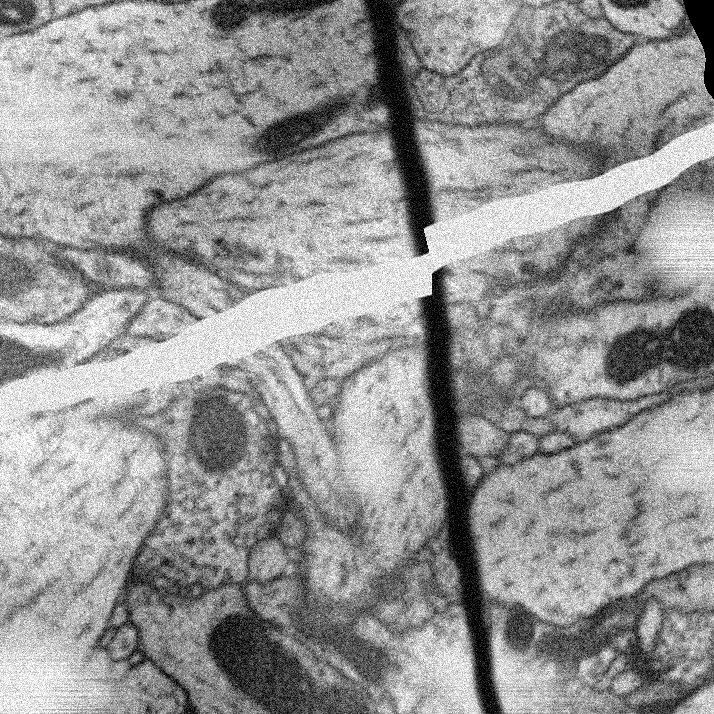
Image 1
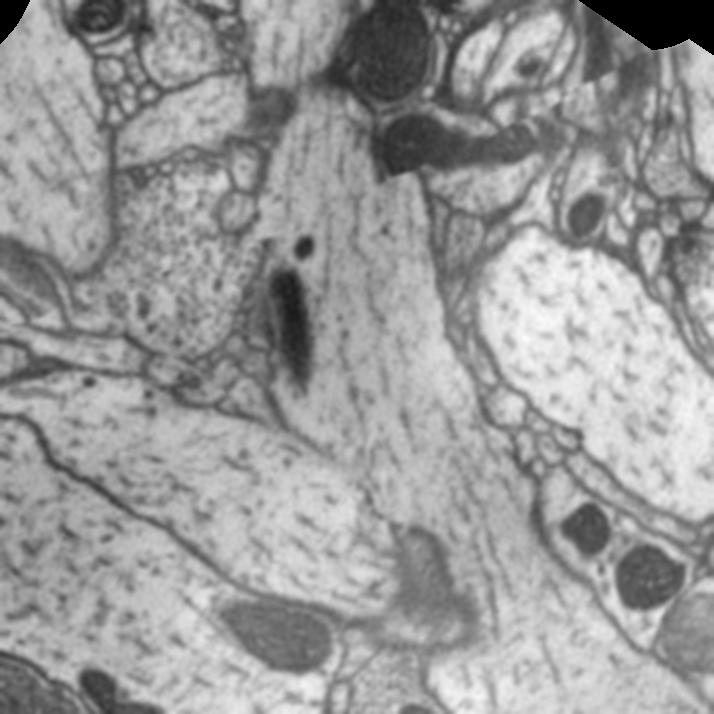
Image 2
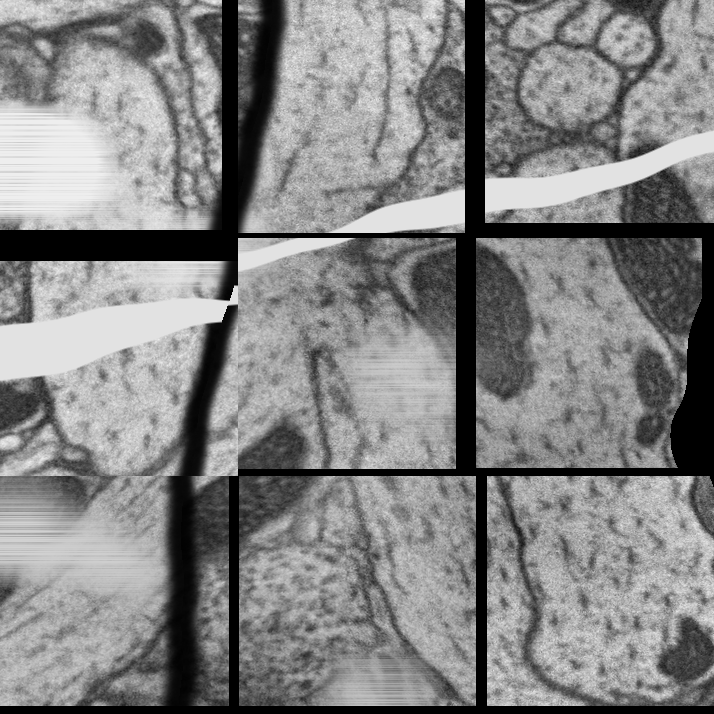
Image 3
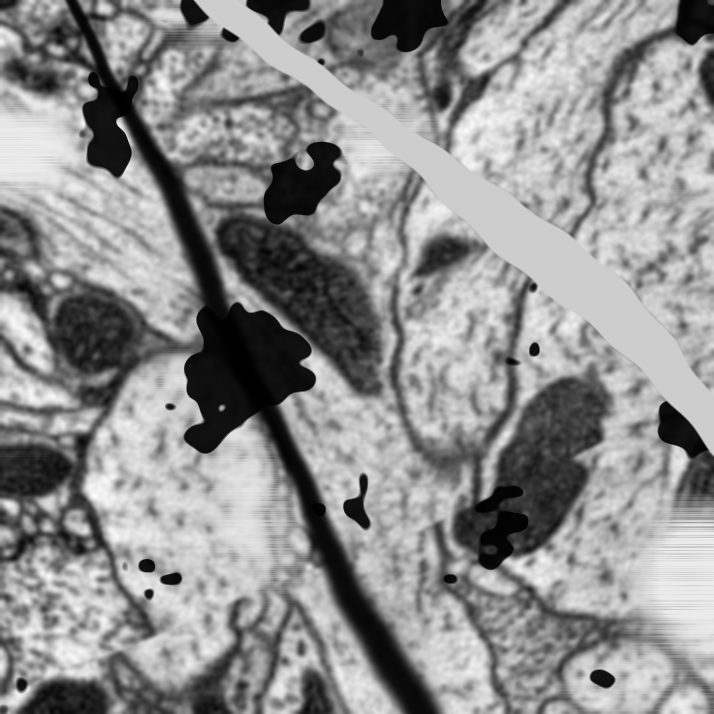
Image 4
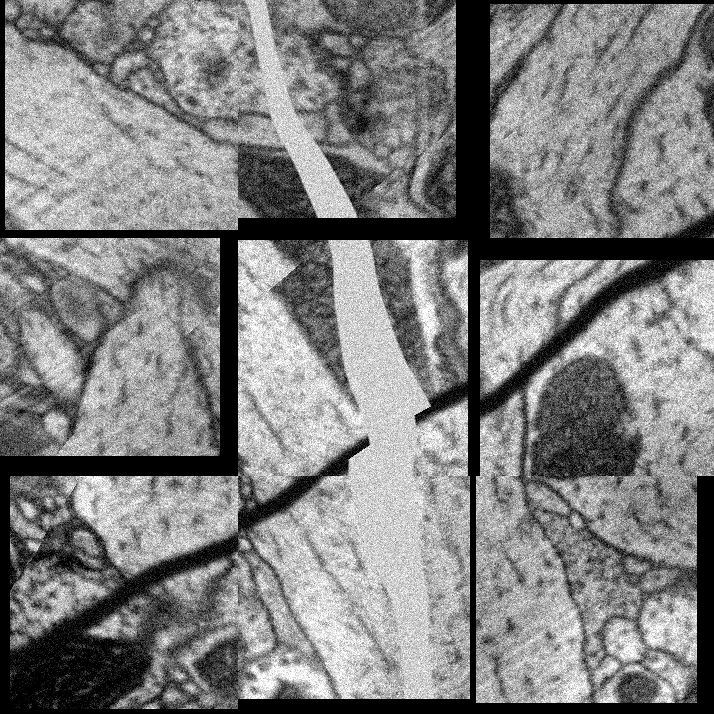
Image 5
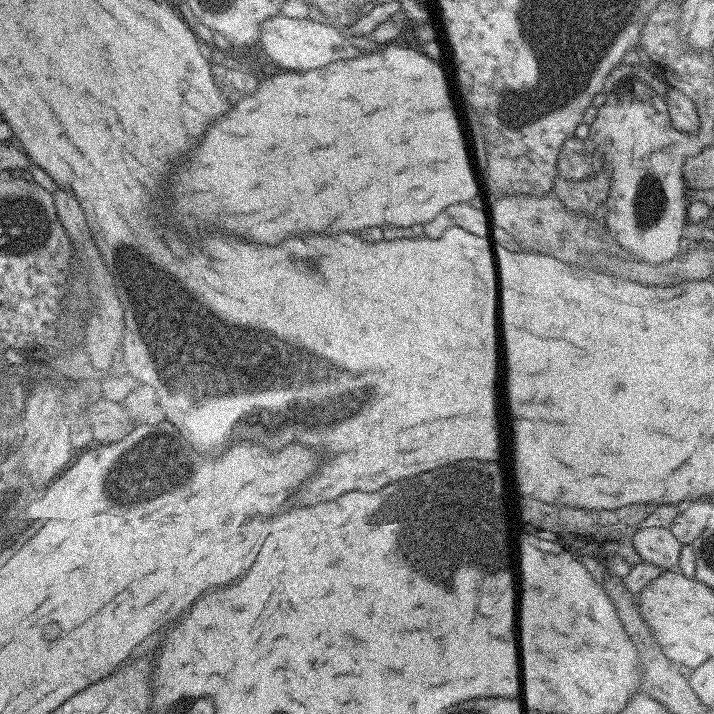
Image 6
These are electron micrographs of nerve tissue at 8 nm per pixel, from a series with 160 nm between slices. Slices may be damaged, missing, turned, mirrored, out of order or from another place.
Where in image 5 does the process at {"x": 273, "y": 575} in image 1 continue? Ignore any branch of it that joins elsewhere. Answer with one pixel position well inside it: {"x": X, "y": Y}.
{"x": 263, "y": 133}

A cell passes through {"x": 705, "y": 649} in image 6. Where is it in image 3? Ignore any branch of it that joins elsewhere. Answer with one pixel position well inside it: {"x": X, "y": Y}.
{"x": 568, "y": 85}

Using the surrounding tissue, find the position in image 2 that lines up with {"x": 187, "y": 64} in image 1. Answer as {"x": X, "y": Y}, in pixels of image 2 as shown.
{"x": 68, "y": 617}

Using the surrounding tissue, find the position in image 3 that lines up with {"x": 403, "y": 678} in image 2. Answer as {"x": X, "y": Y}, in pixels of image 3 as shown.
{"x": 419, "y": 162}

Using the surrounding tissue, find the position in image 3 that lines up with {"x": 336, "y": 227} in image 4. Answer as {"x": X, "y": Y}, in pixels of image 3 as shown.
{"x": 291, "y": 559}

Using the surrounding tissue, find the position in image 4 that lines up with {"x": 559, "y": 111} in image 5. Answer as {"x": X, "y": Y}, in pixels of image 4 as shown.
{"x": 548, "y": 97}

